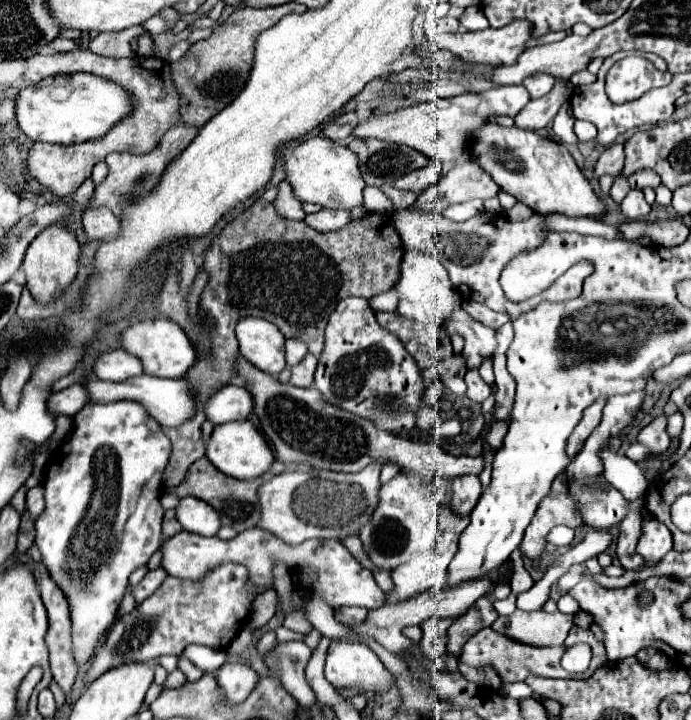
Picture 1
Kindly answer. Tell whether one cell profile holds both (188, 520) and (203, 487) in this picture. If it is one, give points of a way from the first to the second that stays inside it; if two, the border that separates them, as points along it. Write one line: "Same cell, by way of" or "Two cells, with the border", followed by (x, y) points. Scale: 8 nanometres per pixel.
Two cells, with the border (180, 498), (187, 496), (197, 497), (199, 500), (211, 505), (211, 508), (214, 508), (220, 516), (221, 526)

